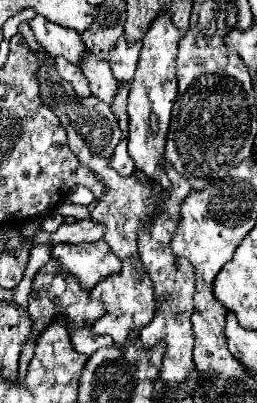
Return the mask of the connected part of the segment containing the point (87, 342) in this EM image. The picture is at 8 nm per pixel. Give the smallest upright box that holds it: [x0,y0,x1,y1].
[72,328,112,356]

